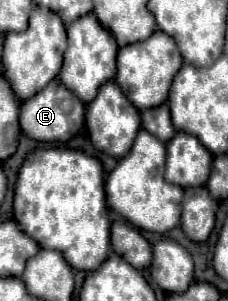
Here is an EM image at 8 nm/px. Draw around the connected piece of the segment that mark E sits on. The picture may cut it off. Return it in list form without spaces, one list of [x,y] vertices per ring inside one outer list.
[[[52,80],[36,96],[28,98],[20,106],[20,126],[22,132],[40,142],[68,142],[84,126],[84,102],[76,98],[60,80]]]

